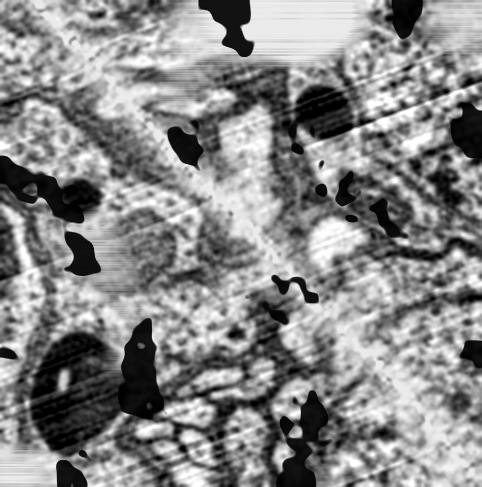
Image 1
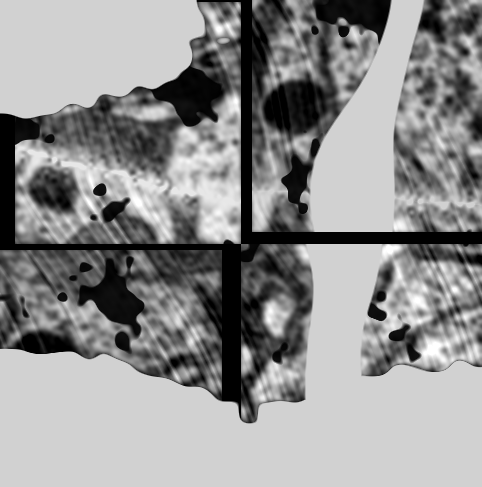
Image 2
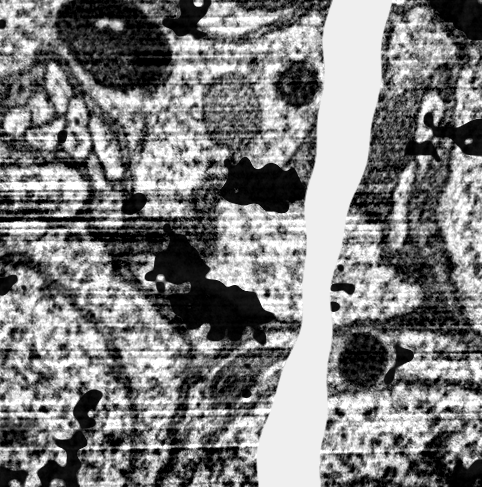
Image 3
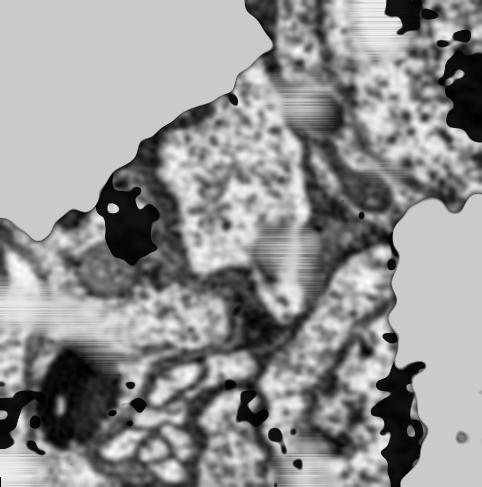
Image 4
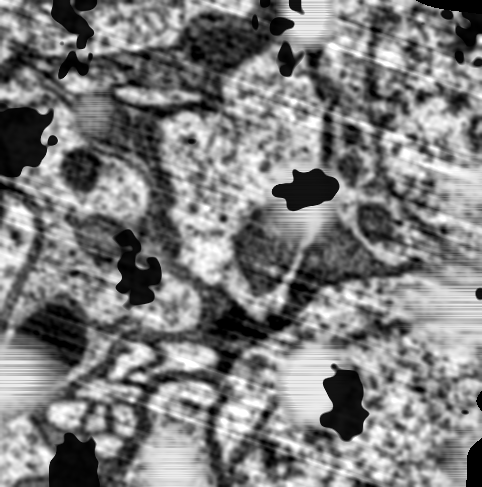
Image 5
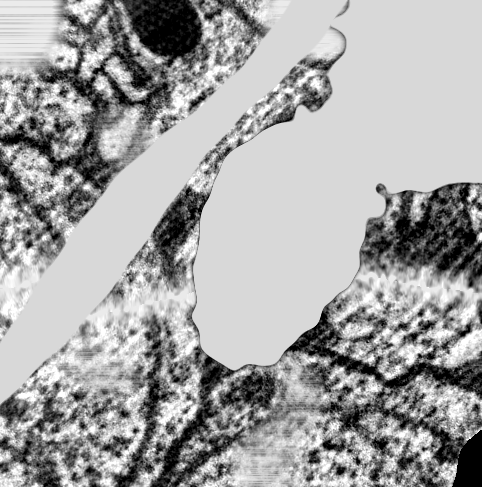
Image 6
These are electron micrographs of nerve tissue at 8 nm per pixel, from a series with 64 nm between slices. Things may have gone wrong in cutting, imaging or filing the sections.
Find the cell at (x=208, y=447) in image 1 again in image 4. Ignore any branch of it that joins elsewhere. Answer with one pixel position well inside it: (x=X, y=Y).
(x=184, y=447)

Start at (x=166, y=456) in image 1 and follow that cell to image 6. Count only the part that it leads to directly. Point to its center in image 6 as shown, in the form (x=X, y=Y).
(x=67, y=29)

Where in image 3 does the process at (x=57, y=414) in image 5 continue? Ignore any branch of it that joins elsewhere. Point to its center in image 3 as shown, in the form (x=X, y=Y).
(x=54, y=81)

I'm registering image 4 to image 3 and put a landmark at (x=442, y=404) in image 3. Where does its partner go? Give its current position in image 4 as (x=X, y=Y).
(x=341, y=22)

